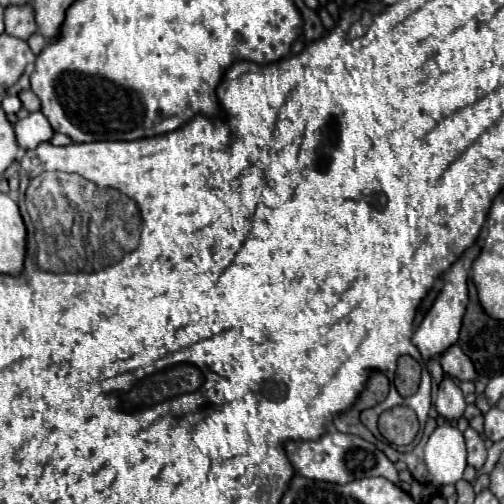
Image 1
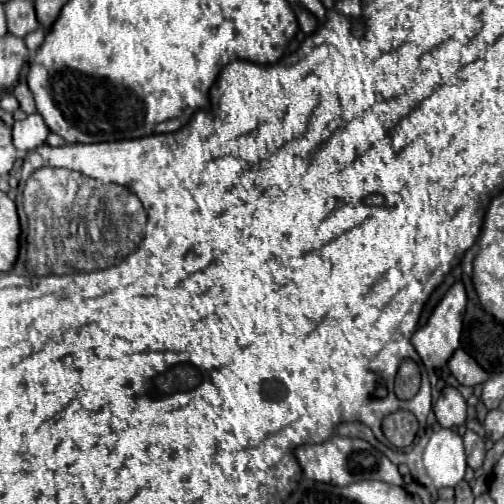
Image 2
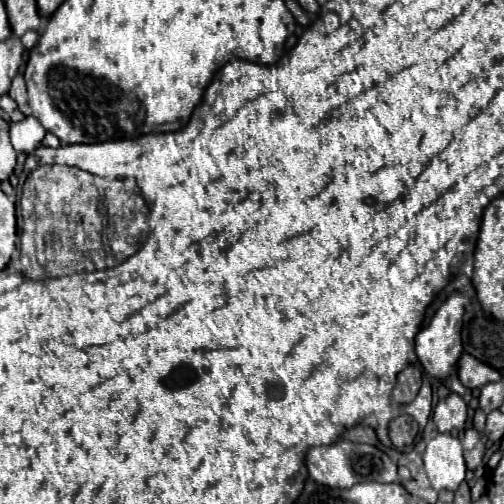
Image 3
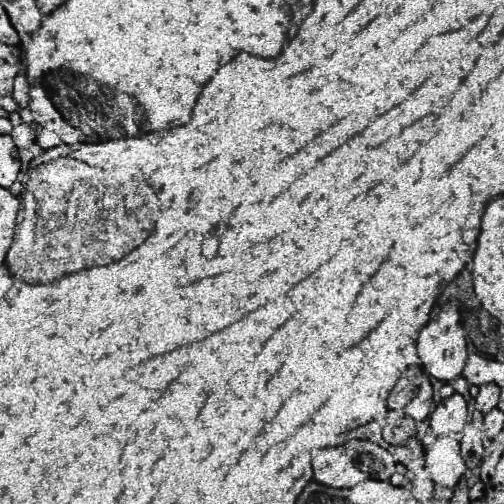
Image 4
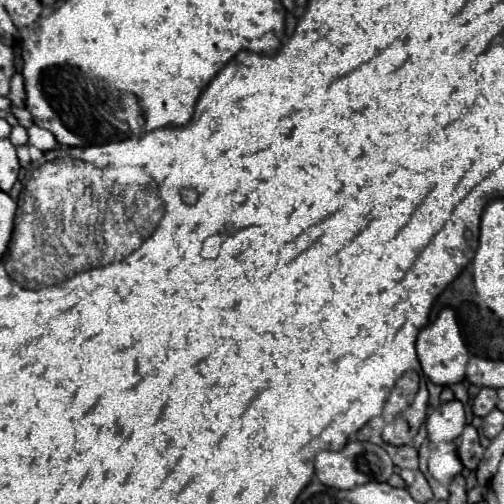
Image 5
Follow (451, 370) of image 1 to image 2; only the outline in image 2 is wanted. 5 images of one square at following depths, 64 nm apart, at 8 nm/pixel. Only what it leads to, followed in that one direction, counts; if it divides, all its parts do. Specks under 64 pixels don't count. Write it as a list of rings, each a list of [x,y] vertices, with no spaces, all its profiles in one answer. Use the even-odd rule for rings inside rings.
[[[458,348],[450,360],[446,362],[446,370],[462,384],[462,386],[476,386],[482,384],[488,374],[476,364],[476,360],[472,356],[468,356],[462,348]]]

